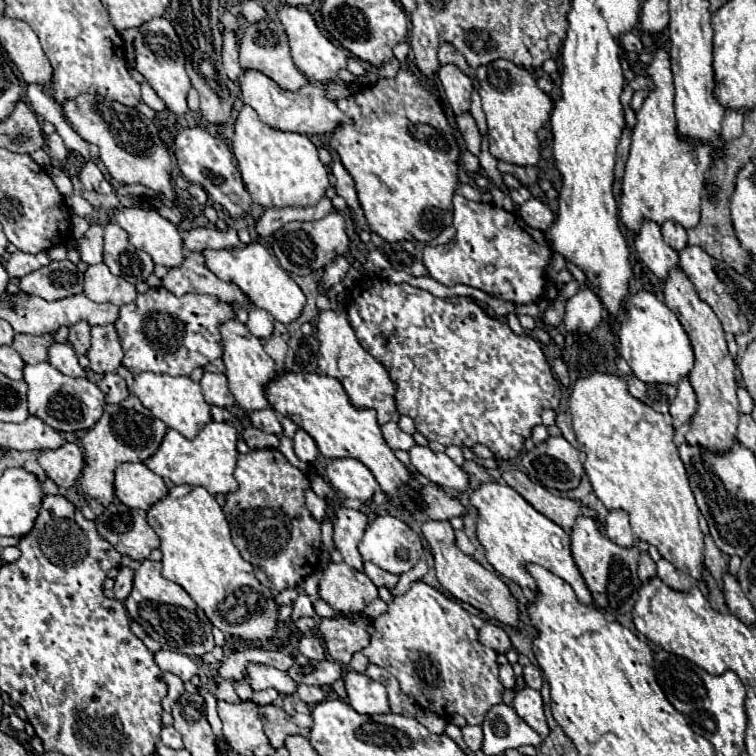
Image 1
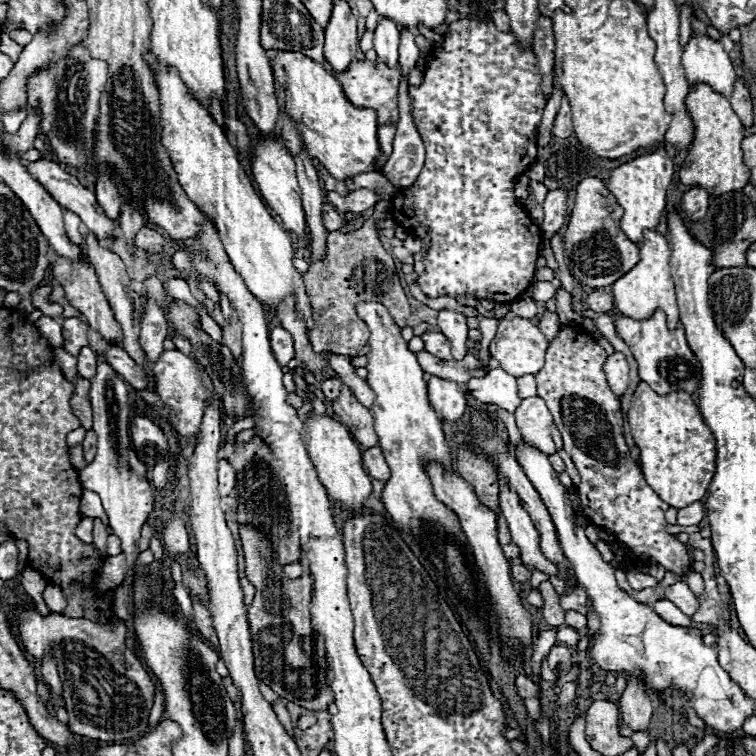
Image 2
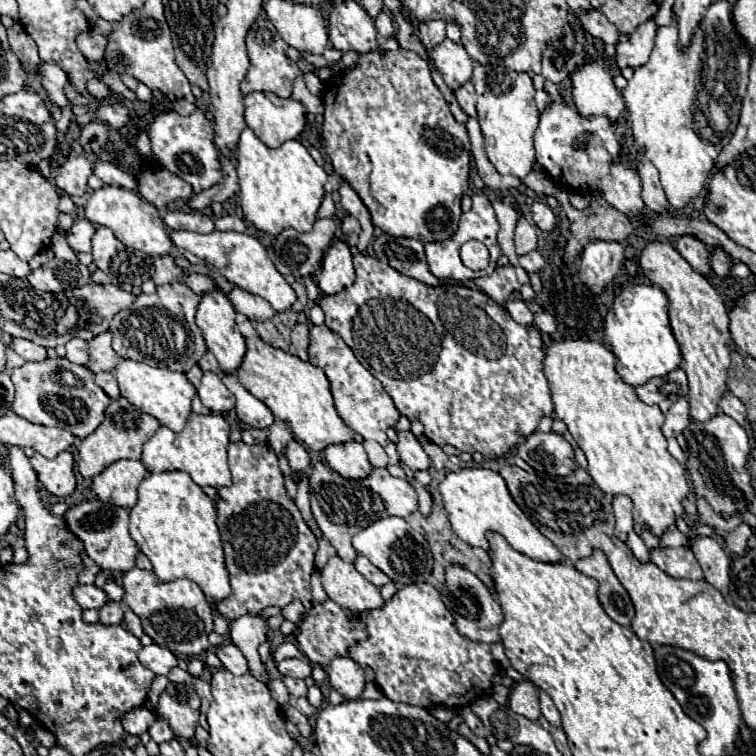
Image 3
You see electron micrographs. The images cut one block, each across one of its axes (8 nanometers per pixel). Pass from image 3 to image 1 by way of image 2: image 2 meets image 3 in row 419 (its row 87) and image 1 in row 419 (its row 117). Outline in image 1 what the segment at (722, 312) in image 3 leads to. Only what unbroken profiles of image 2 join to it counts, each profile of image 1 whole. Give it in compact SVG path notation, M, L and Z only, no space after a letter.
M678 266L672 268L668 278L662 282L662 292L664 292L666 306L678 316L680 324L684 326L696 358L694 368L688 374L688 380L696 392L698 410L690 420L690 432L686 434L686 440L690 444L700 444L716 452L726 452L736 438L740 410L738 410L738 396L736 396L738 386L734 380L734 360L726 348L722 324L718 316L712 312L712 308L698 298L694 284Z

